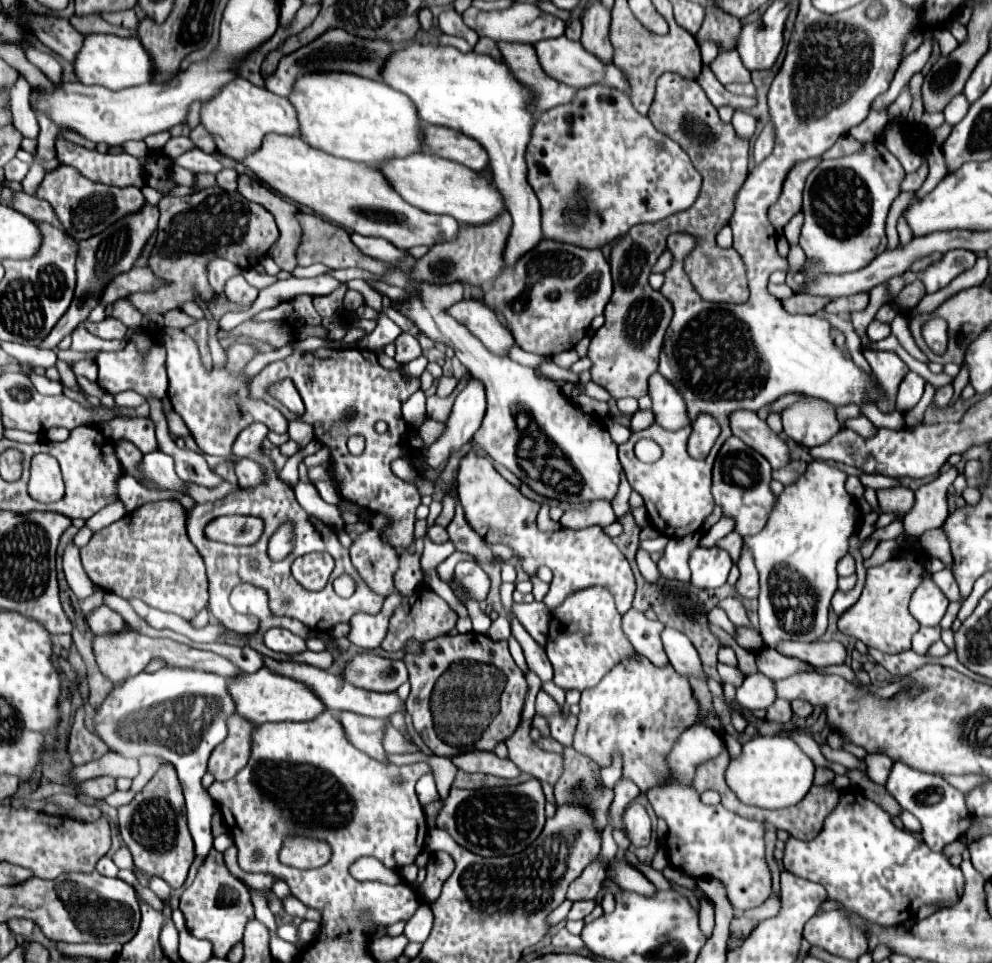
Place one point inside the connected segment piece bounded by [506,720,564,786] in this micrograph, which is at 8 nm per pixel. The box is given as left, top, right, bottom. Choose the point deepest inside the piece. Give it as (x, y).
(545, 766)

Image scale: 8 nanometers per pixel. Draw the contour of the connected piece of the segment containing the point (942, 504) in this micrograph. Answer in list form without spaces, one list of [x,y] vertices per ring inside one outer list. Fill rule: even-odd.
[[[950,468],[946,474],[938,476],[934,484],[924,484],[916,490],[914,510],[904,520],[904,530],[912,536],[922,536],[926,530],[940,528],[948,518],[946,490],[958,476],[956,468]]]

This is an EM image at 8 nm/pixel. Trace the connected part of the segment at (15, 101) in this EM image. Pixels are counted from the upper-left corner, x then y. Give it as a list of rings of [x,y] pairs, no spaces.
[[[20,76],[18,84],[14,90],[10,90],[12,96],[12,114],[14,114],[14,128],[26,136],[26,138],[36,138],[38,136],[38,122],[34,112],[28,106],[28,82]]]

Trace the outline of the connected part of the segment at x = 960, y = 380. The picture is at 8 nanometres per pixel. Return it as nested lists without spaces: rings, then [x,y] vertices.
[[[963,363],[960,366],[959,374],[952,383],[954,388],[954,396],[949,405],[953,405],[956,402],[956,400],[960,397],[961,392],[964,389],[964,387],[968,384],[968,381],[969,381],[969,368],[967,364]]]

